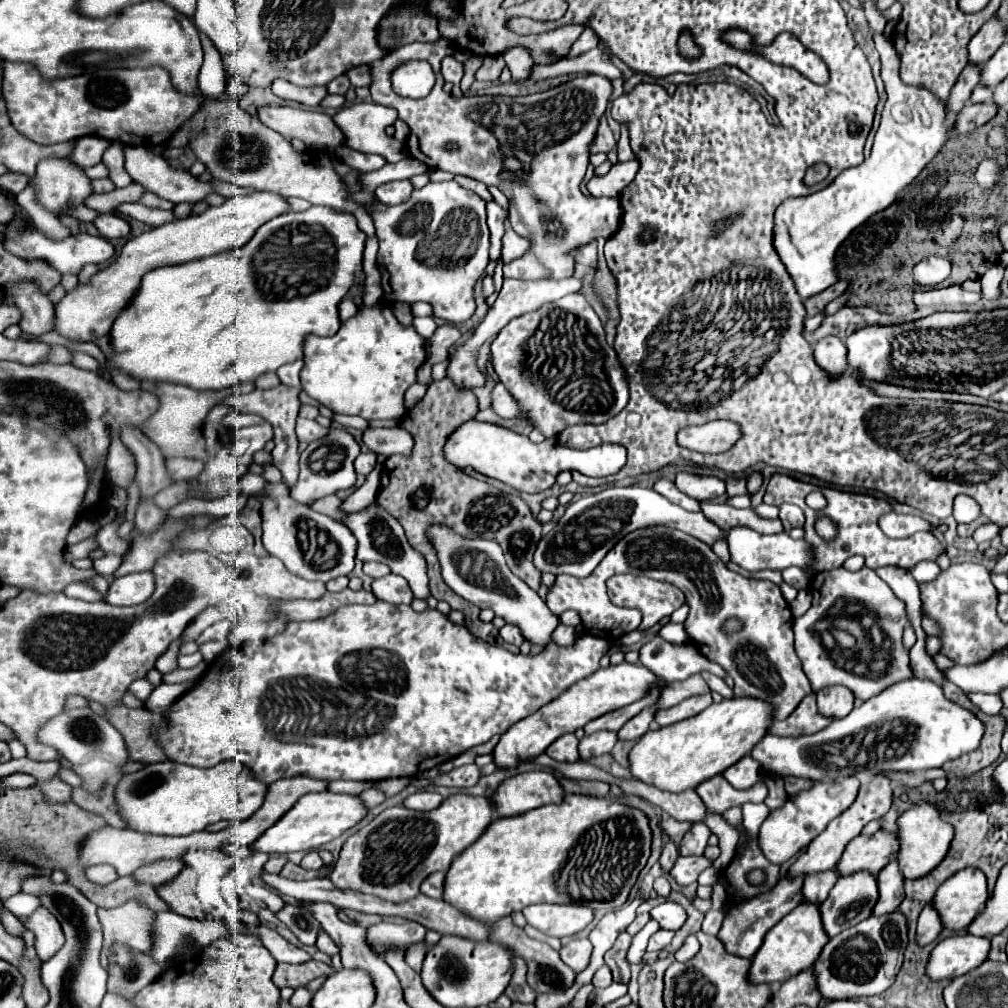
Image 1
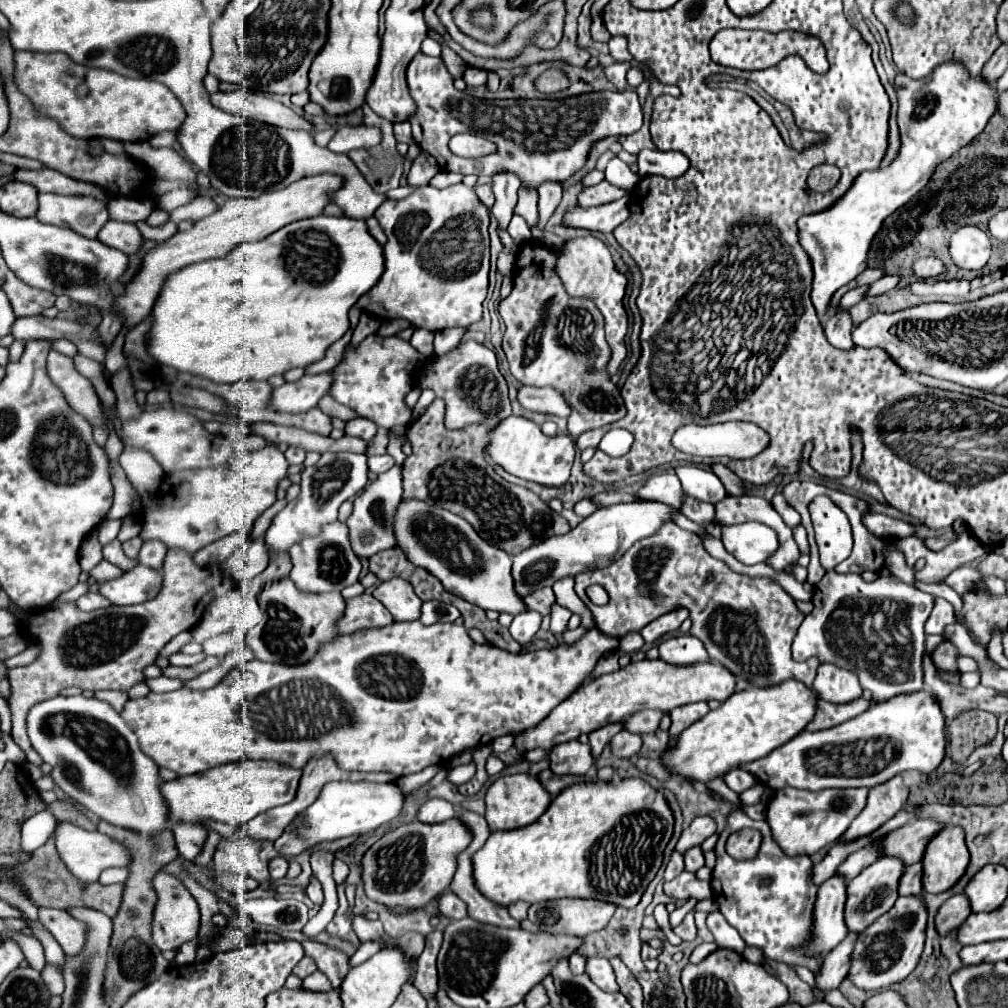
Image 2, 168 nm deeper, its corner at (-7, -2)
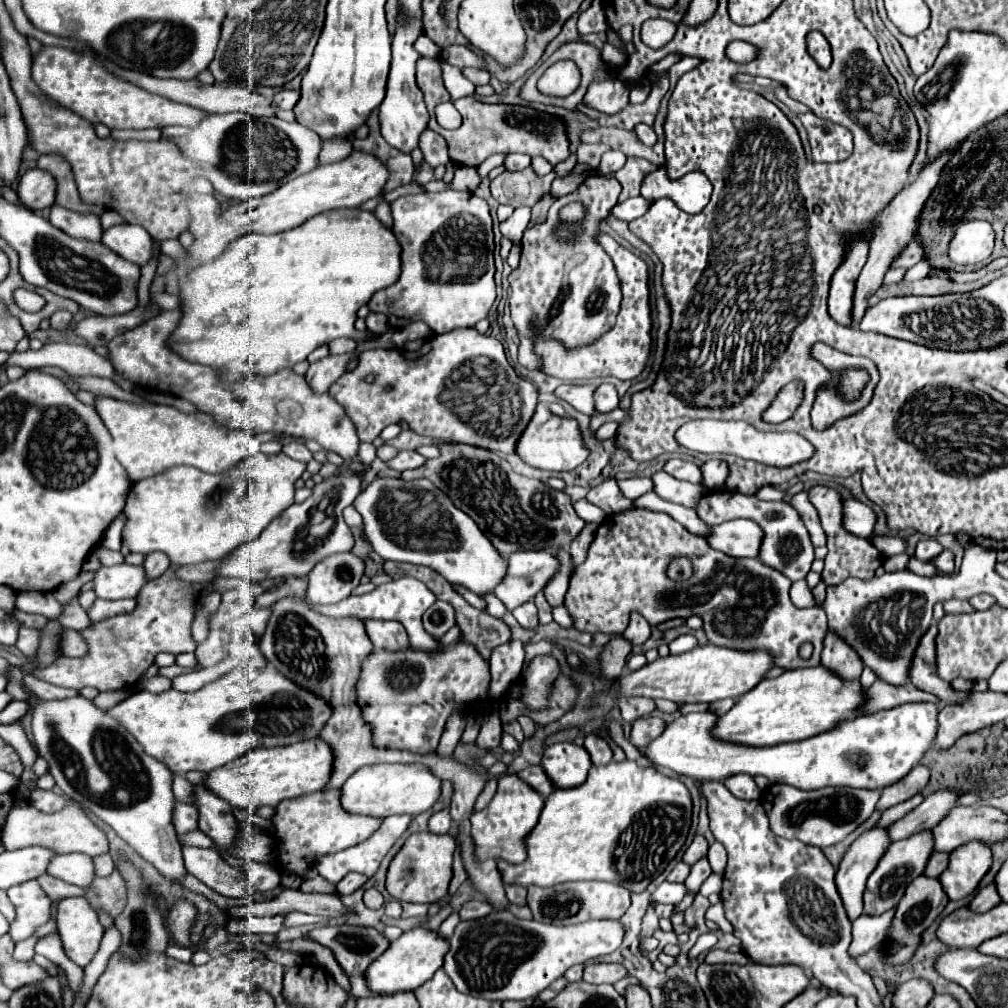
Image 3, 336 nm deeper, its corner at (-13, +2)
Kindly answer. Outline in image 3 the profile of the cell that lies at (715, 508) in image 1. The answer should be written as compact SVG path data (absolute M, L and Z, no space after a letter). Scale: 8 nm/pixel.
M663 471L653 473L651 481L655 481L653 491L661 499L671 501L671 503L681 503L681 505L691 507L691 509L695 509L695 503L705 495L705 489L701 485L679 481L679 479L675 479L675 477L671 477L671 475L663 473Z

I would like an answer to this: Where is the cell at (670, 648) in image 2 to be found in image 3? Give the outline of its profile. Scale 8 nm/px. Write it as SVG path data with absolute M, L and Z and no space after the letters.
M681 635L681 637L677 637L675 641L669 643L669 649L671 649L671 655L679 655L679 653L685 653L685 651L691 651L695 645L697 645L695 637Z

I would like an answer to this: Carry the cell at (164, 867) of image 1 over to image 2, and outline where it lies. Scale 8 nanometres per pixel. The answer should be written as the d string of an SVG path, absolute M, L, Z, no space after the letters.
M165 871L153 877L153 887L157 891L157 907L153 909L153 941L161 951L177 951L183 943L197 937L199 931L199 907L185 885Z

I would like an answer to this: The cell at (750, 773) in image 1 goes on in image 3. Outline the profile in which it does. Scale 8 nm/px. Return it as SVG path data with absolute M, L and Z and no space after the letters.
M733 775L733 777L727 777L723 783L725 783L725 787L727 787L737 799L755 801L755 799L759 799L759 795L761 795L761 791L759 791L759 787L755 785L755 781L753 781L751 775Z

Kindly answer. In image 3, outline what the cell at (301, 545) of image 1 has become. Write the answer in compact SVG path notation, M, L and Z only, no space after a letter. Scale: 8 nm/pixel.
M353 553L331 555L325 561L317 563L307 575L309 591L307 601L319 605L339 603L349 597L351 591L359 585L363 575L363 563Z

